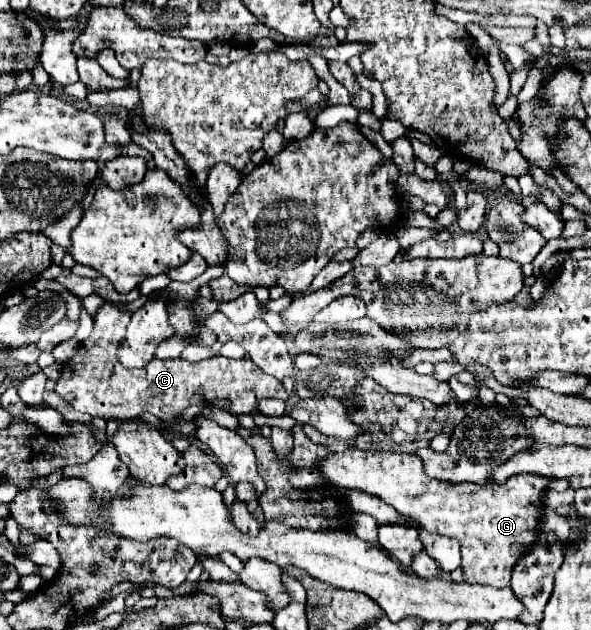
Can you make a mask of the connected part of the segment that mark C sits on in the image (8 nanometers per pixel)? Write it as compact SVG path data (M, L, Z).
M105 302L97 316L91 336L81 344L79 352L63 364L55 392L79 412L87 412L99 418L135 420L141 412L151 412L163 422L177 424L179 414L189 406L207 406L217 400L229 400L229 414L251 414L257 410L259 400L276 398L286 401L289 397L279 380L259 370L249 358L227 358L211 356L203 362L191 364L187 360L159 360L153 358L145 368L129 370L123 368L117 358L117 340L125 336L131 314Z

